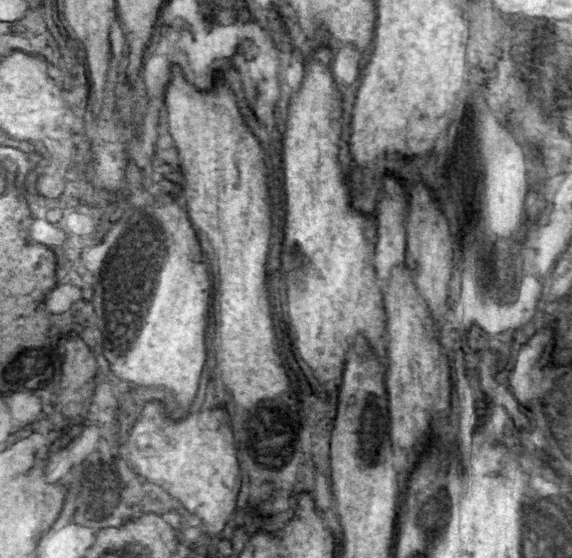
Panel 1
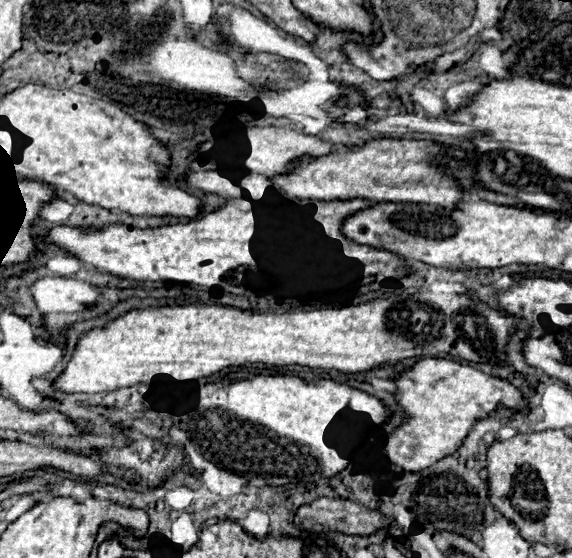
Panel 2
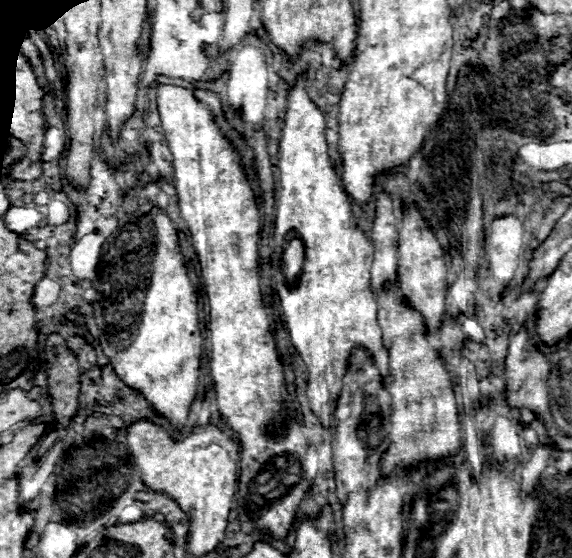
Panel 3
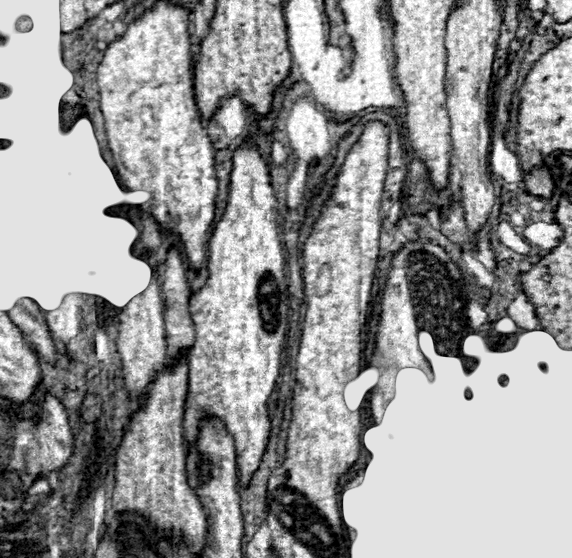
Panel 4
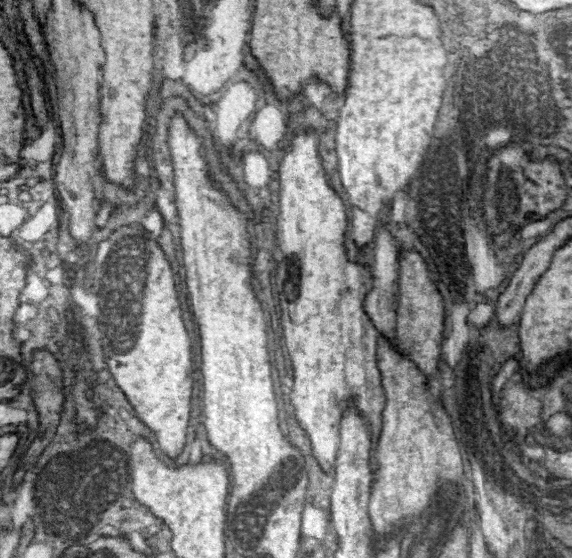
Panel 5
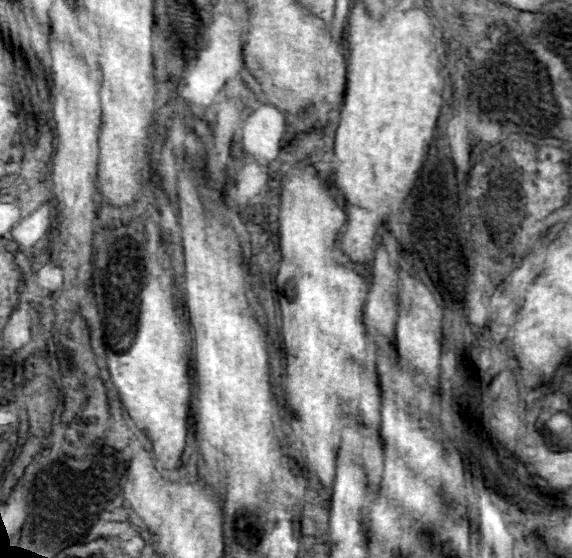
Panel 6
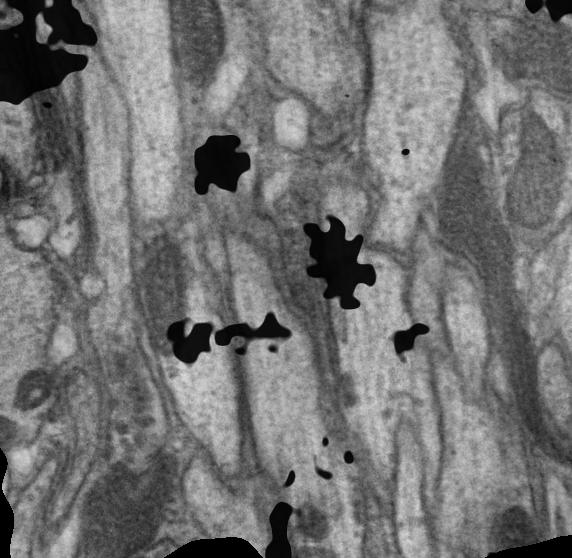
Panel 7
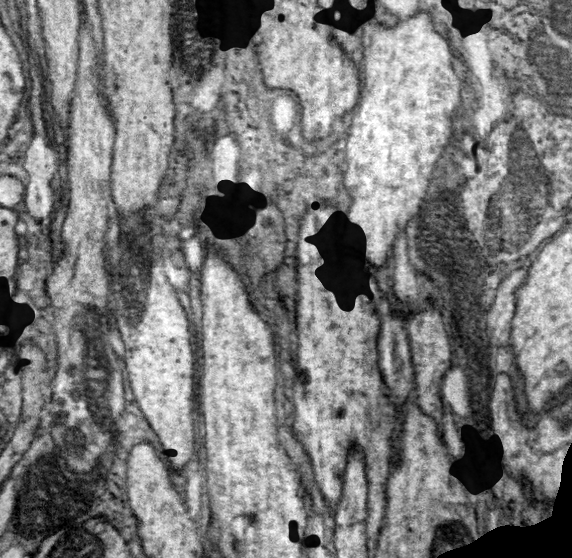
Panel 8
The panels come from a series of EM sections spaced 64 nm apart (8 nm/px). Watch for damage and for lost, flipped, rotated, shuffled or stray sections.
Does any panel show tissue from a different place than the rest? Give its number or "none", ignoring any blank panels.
none

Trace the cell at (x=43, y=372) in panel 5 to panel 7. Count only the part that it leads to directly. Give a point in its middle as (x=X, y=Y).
(x=86, y=403)

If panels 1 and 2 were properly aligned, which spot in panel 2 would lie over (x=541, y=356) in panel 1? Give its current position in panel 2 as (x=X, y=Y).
(x=361, y=44)

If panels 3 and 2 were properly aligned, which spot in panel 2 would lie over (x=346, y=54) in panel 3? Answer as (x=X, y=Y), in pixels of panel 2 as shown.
(x=64, y=198)

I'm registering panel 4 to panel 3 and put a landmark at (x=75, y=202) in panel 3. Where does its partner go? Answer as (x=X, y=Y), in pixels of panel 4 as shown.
(x=481, y=223)

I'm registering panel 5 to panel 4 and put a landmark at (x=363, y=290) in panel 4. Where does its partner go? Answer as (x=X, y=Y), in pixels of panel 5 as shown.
(x=197, y=261)

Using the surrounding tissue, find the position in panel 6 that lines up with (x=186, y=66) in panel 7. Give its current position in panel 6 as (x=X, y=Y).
(x=162, y=69)

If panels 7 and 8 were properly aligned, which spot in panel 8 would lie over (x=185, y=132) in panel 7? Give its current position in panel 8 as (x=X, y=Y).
(x=175, y=110)

